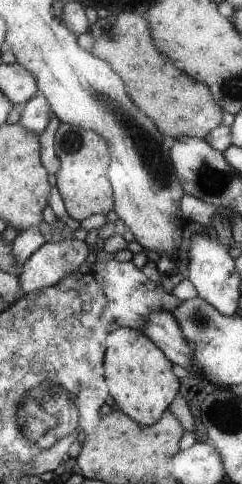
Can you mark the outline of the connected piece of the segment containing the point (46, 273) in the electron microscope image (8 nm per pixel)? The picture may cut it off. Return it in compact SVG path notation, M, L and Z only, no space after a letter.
M85 240L45 242L25 263L18 280L23 293L57 285L85 262L90 251Z

